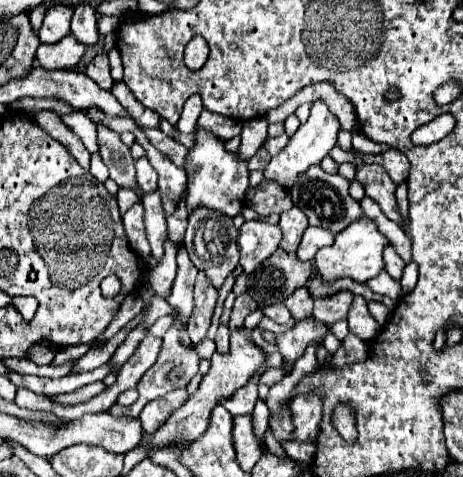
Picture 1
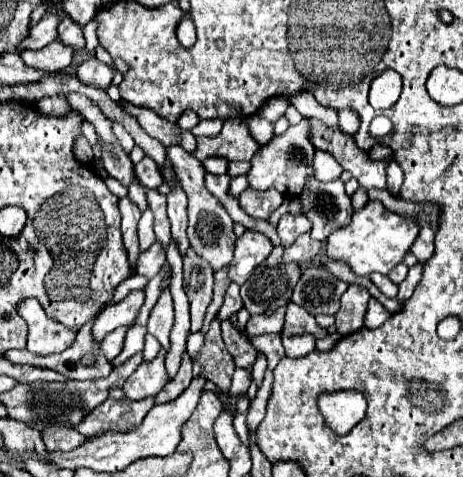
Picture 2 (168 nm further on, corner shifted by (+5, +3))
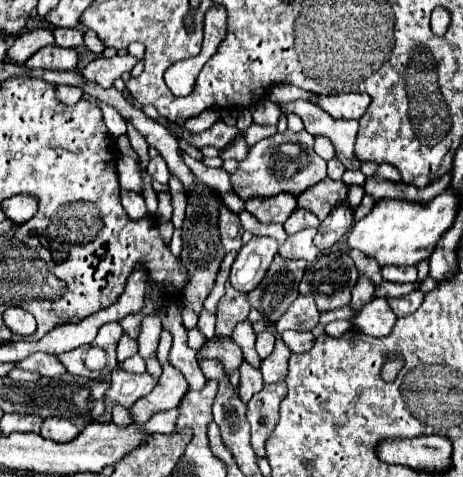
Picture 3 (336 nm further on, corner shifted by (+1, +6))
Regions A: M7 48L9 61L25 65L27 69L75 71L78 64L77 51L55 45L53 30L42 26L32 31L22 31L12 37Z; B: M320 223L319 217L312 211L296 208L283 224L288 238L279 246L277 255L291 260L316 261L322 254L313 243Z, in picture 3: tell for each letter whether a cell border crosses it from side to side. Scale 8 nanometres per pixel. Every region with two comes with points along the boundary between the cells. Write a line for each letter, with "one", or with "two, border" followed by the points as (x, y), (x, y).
A: two, border (54, 45), (40, 48), (24, 62), (25, 64)
B: two, border (316, 228), (302, 228), (288, 235)

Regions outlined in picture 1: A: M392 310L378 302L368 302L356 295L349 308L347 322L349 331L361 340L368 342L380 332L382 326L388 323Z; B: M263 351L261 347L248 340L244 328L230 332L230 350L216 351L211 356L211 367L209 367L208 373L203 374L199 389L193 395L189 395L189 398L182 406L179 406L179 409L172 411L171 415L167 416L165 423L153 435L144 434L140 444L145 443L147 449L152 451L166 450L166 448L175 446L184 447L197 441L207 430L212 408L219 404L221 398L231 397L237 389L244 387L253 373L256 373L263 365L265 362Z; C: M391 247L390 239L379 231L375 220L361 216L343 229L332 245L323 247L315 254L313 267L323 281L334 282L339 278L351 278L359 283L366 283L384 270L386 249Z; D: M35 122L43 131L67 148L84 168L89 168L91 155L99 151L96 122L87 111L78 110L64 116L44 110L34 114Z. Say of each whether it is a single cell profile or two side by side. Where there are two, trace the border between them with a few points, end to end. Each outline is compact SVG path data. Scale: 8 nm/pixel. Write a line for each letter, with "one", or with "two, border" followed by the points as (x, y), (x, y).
A: two, border (368, 302), (367, 307), (370, 314), (381, 326)
B: one
C: one
D: two, border (61, 116), (60, 118), (92, 153)

